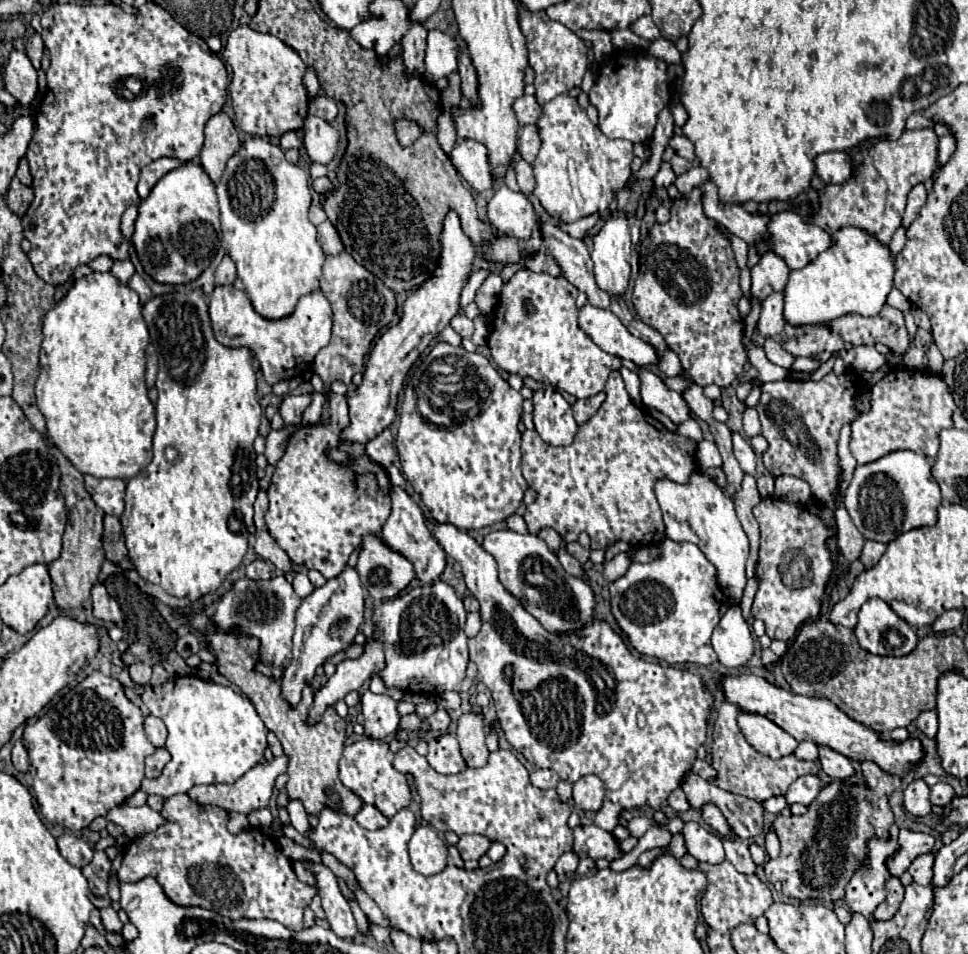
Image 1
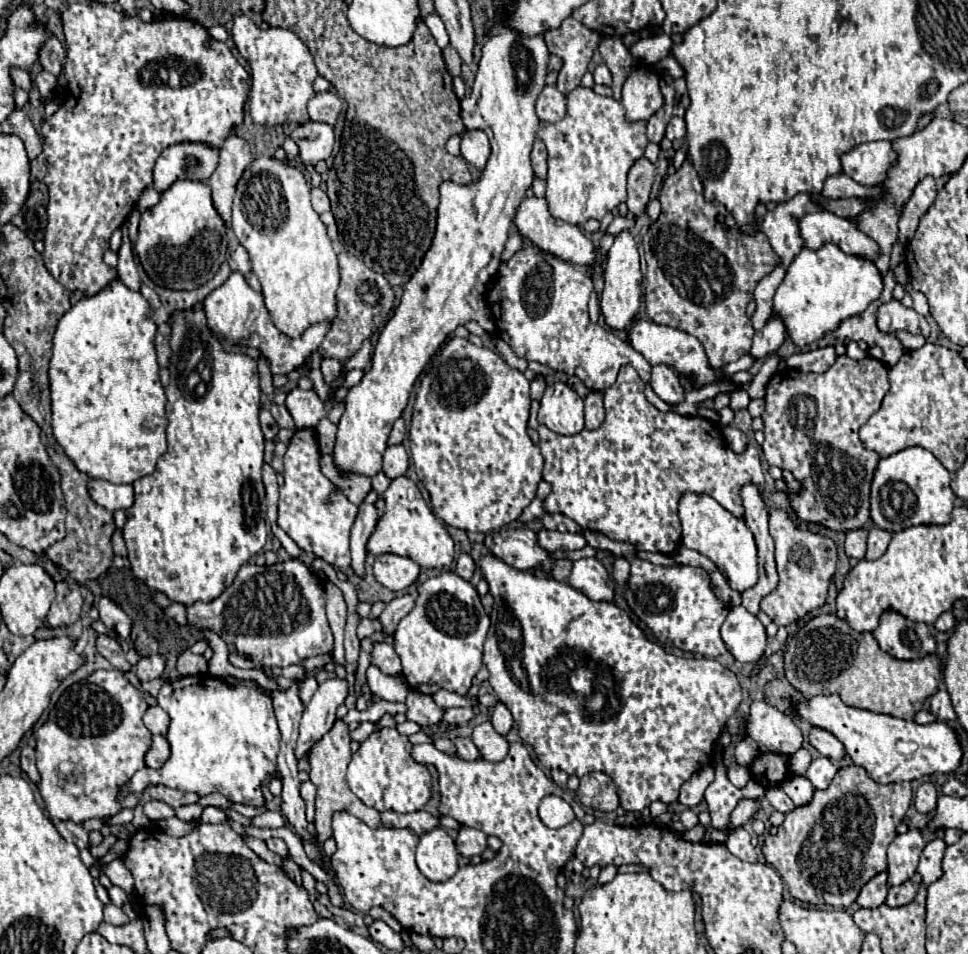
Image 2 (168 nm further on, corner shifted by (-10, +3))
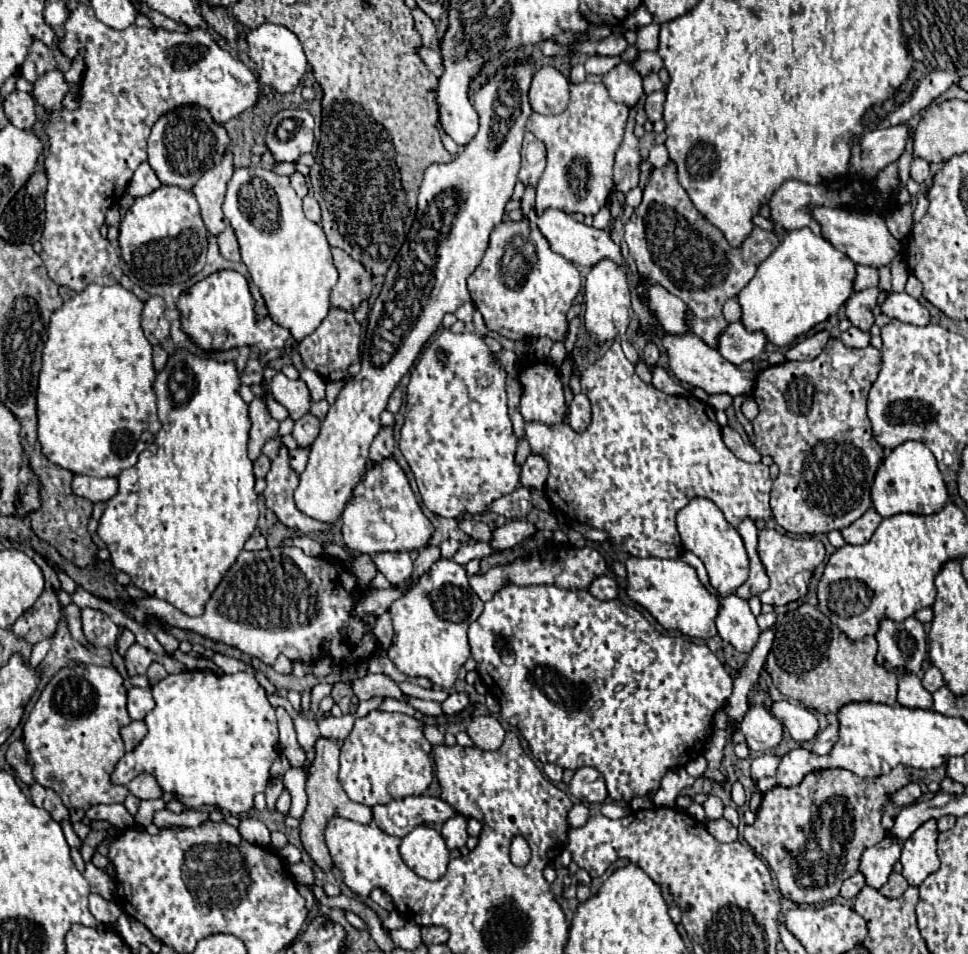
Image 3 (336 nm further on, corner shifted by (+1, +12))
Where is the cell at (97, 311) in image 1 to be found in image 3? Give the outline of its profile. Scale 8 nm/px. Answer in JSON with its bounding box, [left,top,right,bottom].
[37,284,161,478]

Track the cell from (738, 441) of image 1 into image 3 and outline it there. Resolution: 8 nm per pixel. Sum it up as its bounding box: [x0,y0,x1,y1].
[525,340,773,558]

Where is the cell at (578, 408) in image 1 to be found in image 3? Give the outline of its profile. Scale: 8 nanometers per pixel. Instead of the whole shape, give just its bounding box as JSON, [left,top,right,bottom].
[567,394,591,432]

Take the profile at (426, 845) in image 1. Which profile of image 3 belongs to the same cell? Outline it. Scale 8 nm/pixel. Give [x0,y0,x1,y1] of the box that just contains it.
[399,826,449,880]

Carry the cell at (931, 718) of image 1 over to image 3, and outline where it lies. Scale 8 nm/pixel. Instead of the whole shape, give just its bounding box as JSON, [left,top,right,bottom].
[923,666,945,692]

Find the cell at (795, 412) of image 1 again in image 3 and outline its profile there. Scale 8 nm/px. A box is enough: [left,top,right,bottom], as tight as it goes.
[753,338,883,534]

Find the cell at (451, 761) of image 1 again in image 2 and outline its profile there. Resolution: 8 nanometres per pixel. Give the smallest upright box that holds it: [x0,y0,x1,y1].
[452,737,480,761]

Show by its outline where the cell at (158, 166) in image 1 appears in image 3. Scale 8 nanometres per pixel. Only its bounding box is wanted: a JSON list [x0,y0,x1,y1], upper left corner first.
[147,106,229,190]

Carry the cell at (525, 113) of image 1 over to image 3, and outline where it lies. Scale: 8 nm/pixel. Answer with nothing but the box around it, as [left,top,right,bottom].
[529,66,569,114]

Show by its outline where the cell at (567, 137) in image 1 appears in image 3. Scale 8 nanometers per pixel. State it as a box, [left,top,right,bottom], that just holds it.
[527,82,629,216]

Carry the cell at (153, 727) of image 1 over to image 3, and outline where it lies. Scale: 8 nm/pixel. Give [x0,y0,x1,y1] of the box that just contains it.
[127,688,155,720]

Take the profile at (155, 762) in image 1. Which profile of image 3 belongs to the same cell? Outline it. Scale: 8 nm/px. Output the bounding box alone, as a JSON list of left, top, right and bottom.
[121,722,147,752]

